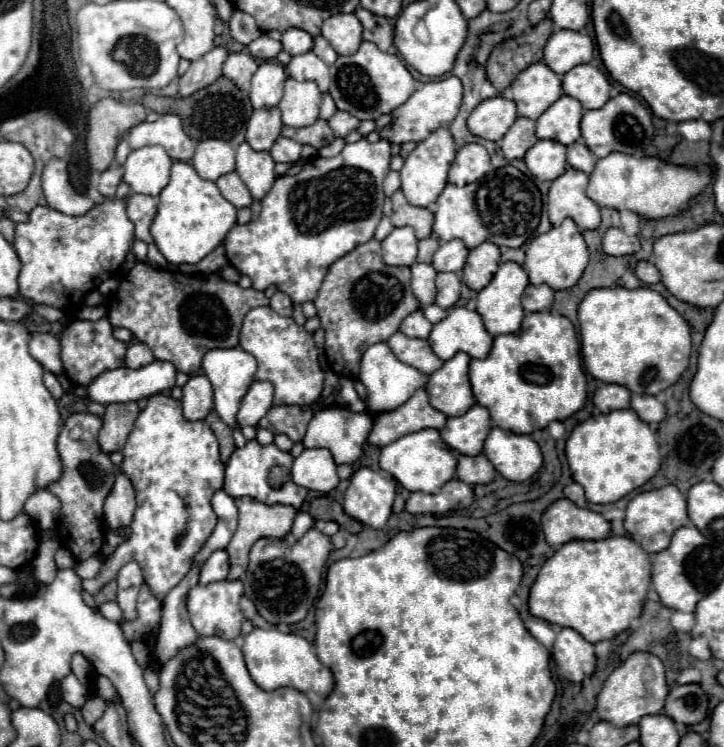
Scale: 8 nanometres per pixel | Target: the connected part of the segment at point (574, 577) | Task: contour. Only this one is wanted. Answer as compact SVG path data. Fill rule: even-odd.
M629 537L571 541L549 557L529 593L529 613L553 625L571 627L589 643L615 639L641 613L651 585L651 557Z

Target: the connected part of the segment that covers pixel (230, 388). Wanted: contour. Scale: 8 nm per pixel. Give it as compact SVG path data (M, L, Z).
M241 347L215 349L203 357L203 371L209 377L213 391L215 391L215 411L219 413L223 423L227 423L231 429L241 429L241 425L237 425L237 411L239 411L243 395L247 393L249 385L253 383L253 377L257 371L255 357L249 355L247 351L243 351Z

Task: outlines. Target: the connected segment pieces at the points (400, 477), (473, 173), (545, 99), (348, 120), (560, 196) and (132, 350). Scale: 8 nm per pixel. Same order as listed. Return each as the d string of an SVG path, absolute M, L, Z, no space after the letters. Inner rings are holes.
M423 429L417 433L409 433L381 449L379 465L387 473L391 473L405 489L409 491L423 491L423 493L435 493L443 483L455 477L455 467L457 467L459 455L443 443L441 435L437 429Z
M469 143L457 151L457 157L449 169L449 183L463 187L481 179L489 171L493 171L493 165L489 161L487 149L479 143Z
M541 61L521 71L511 83L511 89L519 115L527 119L537 119L563 95L561 77Z
M337 111L331 119L329 119L329 127L333 129L333 133L337 135L337 137L347 137L353 129L357 129L359 127L359 119L355 119L353 115L347 115L347 111Z
M567 169L561 177L551 183L549 189L549 219L557 227L565 217L571 217L581 229L597 229L601 223L599 205L585 193L589 175L577 169Z
M141 341L129 343L129 347L127 347L127 357L125 357L125 365L127 365L127 367L139 369L139 367L149 365L149 363L153 363L153 361L155 361L155 357L151 355L151 349L149 349L145 343L141 343Z

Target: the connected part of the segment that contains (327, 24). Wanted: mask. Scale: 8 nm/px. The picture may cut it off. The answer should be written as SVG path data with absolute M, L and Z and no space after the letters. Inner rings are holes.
M355 13L331 15L329 19L323 21L321 29L321 35L333 45L333 49L339 55L353 55L359 49L359 43L363 41L361 33L363 27Z

